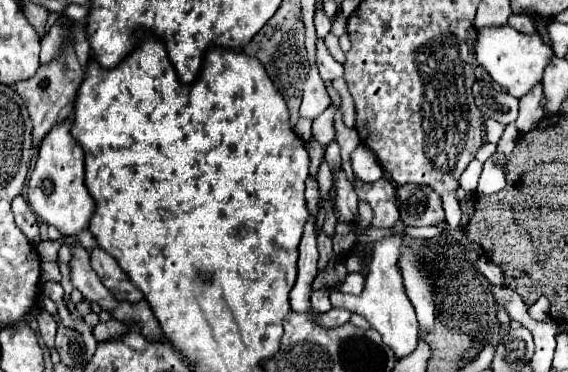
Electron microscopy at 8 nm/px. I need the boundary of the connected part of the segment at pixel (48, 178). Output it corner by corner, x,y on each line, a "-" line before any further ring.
61,122
49,130
39,148
35,170
29,178
29,204
33,212
47,224
55,226
61,234
75,238
81,230
89,226
91,216
95,214
95,200
91,198
85,186
85,168
83,168
83,150
69,134
69,122

